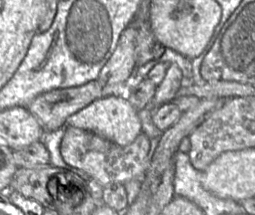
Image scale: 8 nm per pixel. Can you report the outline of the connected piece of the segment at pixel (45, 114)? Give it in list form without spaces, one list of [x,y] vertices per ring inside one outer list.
[[[98,80],[63,89],[54,89],[36,96],[26,108],[36,117],[45,132],[64,128],[69,116],[96,99],[108,96],[126,97],[130,88],[126,81],[101,85]]]

